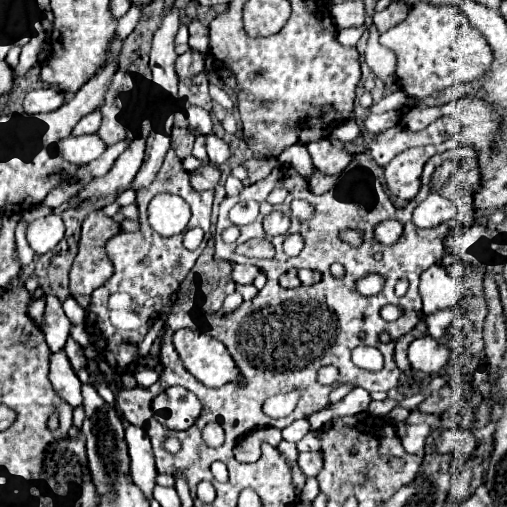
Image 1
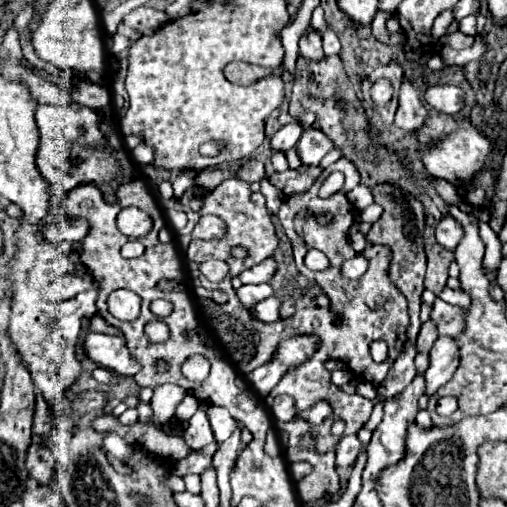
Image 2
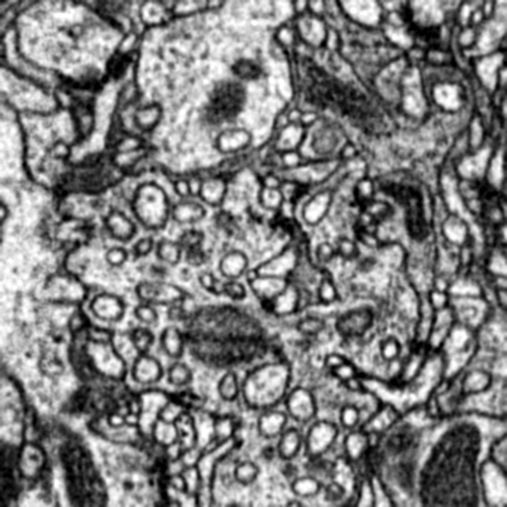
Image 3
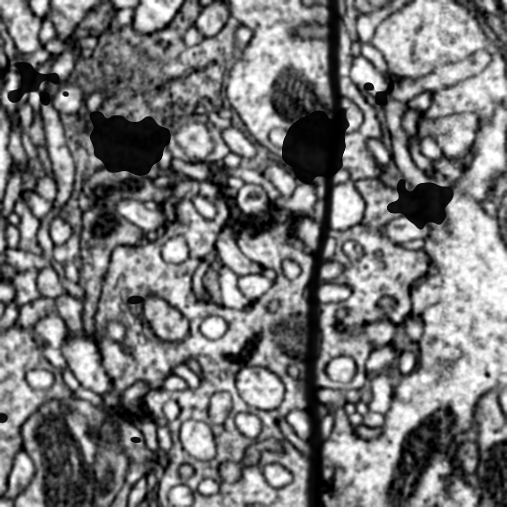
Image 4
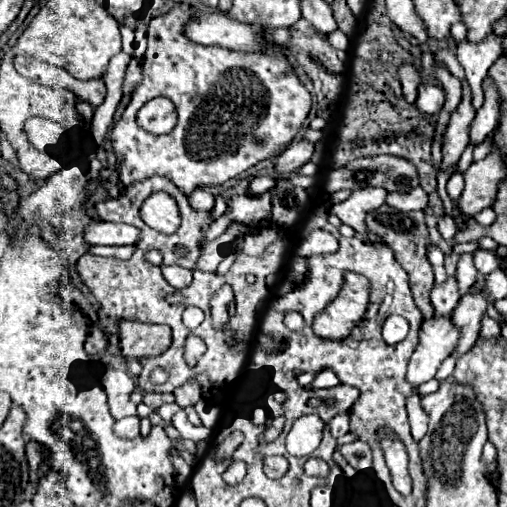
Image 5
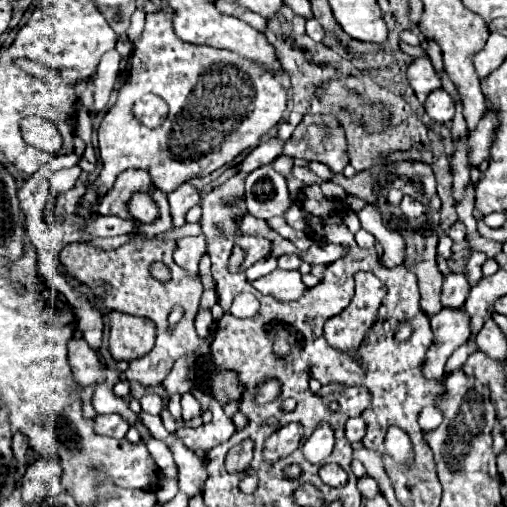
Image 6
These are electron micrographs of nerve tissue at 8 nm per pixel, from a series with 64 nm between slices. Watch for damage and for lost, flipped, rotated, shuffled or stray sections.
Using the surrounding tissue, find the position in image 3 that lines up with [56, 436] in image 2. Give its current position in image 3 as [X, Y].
[49, 439]

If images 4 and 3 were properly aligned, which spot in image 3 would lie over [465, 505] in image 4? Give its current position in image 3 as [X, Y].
[30, 505]

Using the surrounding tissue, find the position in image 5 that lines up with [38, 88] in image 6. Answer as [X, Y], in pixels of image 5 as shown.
[45, 91]

